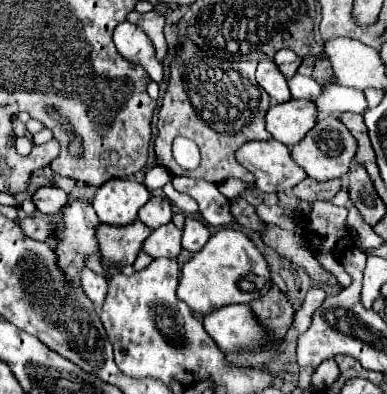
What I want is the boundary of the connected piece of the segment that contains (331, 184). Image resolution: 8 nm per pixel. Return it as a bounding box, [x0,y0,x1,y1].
[292,177,342,203]

